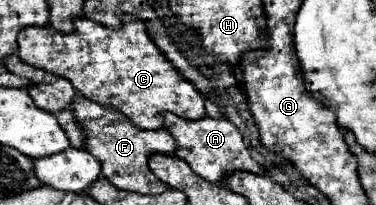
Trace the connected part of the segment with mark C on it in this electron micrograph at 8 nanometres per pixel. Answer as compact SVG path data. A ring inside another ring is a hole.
M125 16L121 30L77 18L73 34L53 32L49 26L31 26L19 34L17 42L21 60L67 78L85 98L121 110L137 128L161 130L163 112L173 112L189 120L205 116L205 98L201 92L165 60L163 52L149 38L145 24L137 18Z

